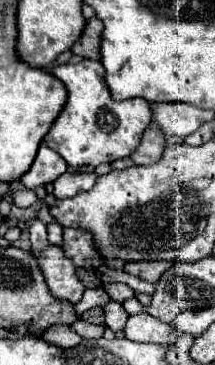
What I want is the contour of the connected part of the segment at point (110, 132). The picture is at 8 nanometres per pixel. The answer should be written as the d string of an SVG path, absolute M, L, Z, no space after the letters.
M83 60L79 64L57 64L51 68L51 74L59 78L67 88L67 102L43 142L61 154L61 158L73 166L99 166L103 162L113 162L117 158L129 156L139 140L143 130L151 122L149 102L143 98L129 98L117 102L111 98L105 84L105 70L99 60Z

